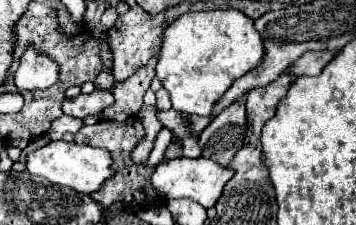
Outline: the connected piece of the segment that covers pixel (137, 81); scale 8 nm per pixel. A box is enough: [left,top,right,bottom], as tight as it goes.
[103,55,159,121]

